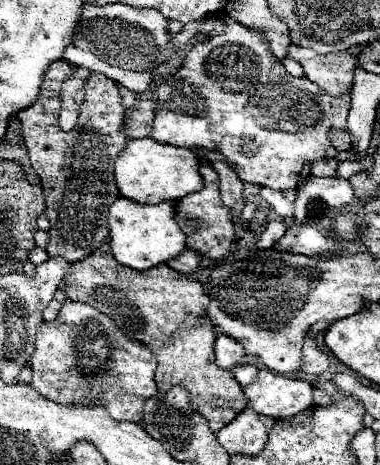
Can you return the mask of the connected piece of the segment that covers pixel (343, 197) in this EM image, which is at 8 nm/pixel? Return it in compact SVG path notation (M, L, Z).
M309 176L297 190L297 200L313 202L321 200L331 208L341 208L353 200L353 186L343 178L317 178Z

